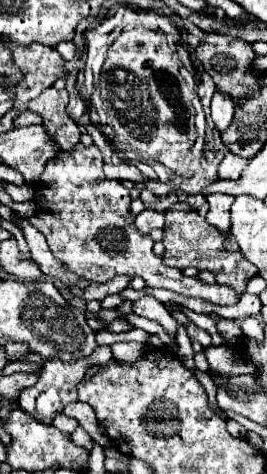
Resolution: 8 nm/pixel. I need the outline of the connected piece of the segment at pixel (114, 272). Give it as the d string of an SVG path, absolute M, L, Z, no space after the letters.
M78 144L72 152L60 152L52 158L36 184L36 196L40 200L36 202L36 214L30 222L46 236L52 254L64 262L64 266L100 284L120 274L140 276L150 288L166 288L180 296L202 298L218 306L232 306L242 298L242 294L236 294L230 286L206 284L198 278L184 276L178 268L164 266L164 260L152 250L152 238L134 228L130 192L120 180L106 178L102 166L102 154L96 146L86 148Z

